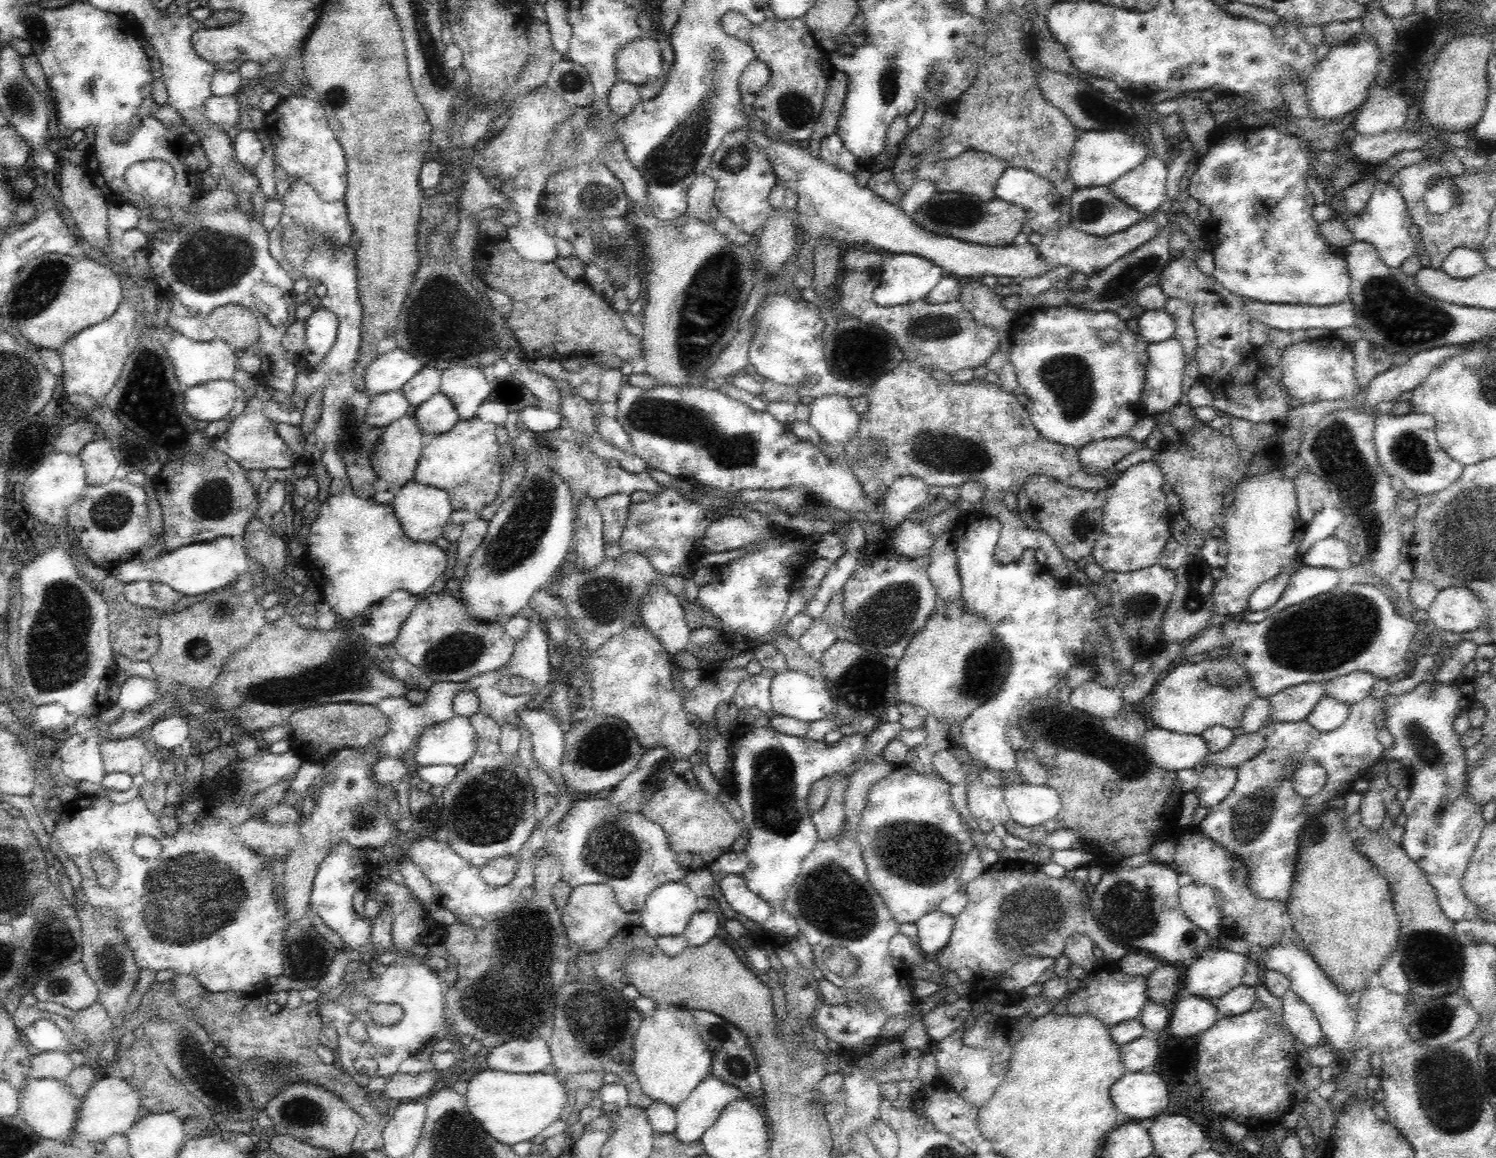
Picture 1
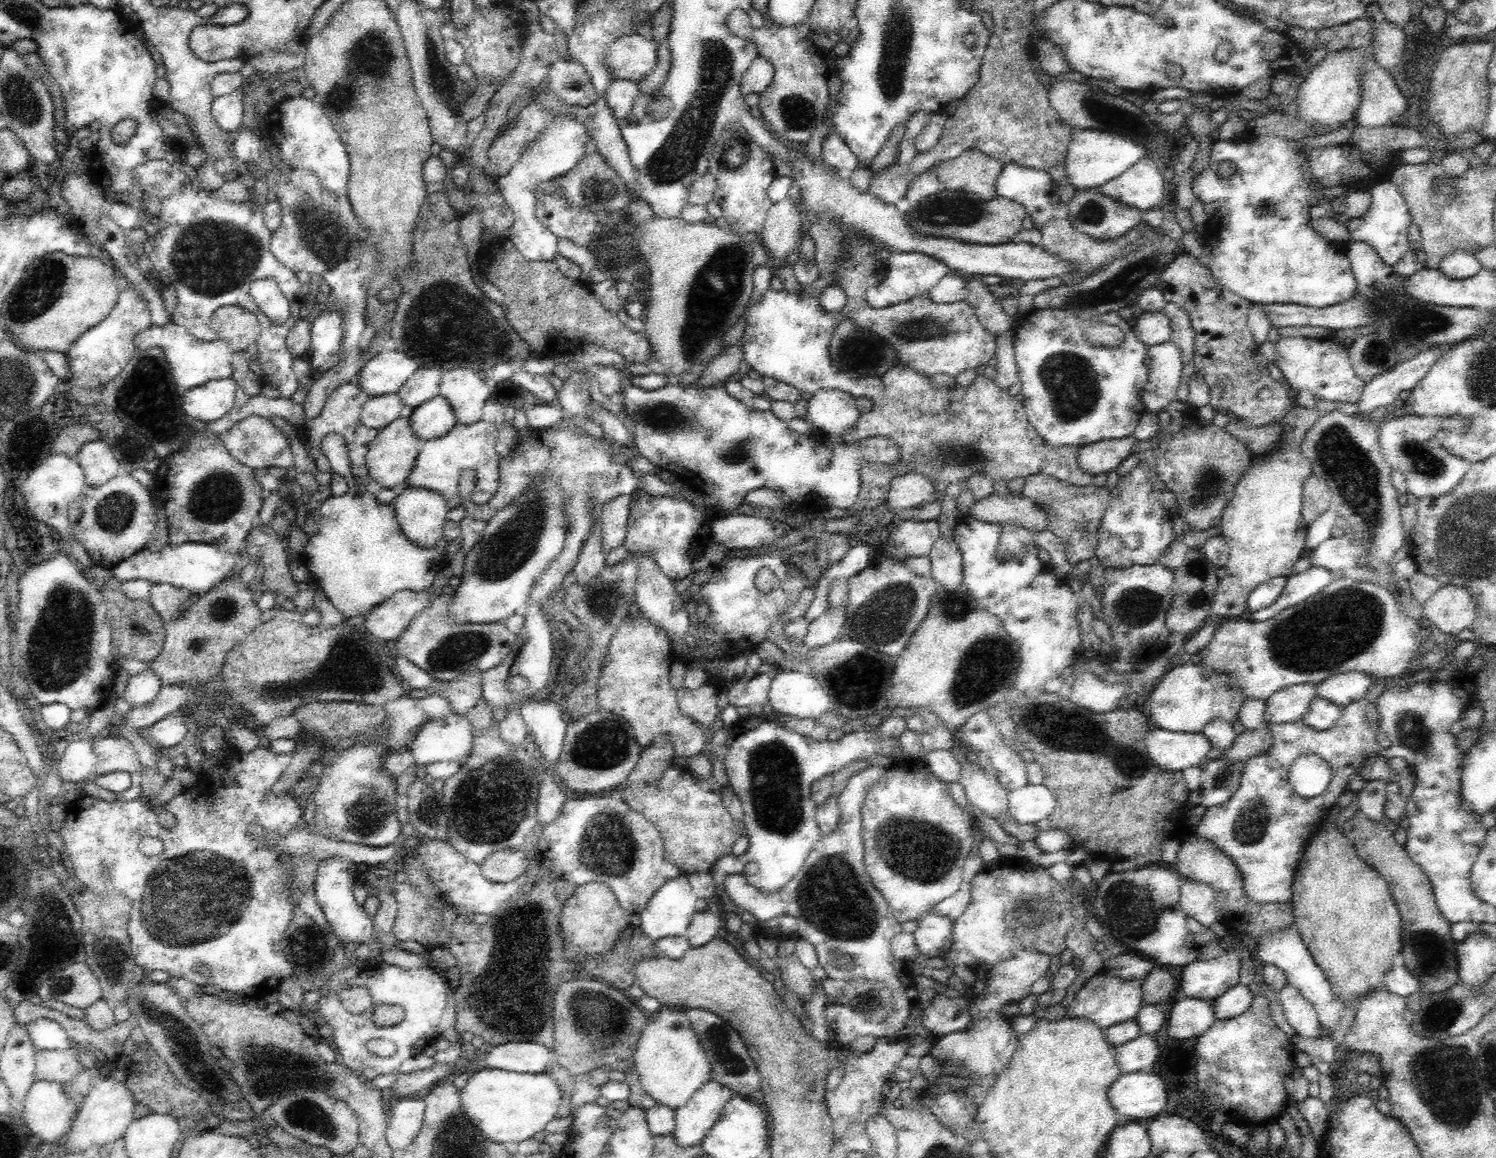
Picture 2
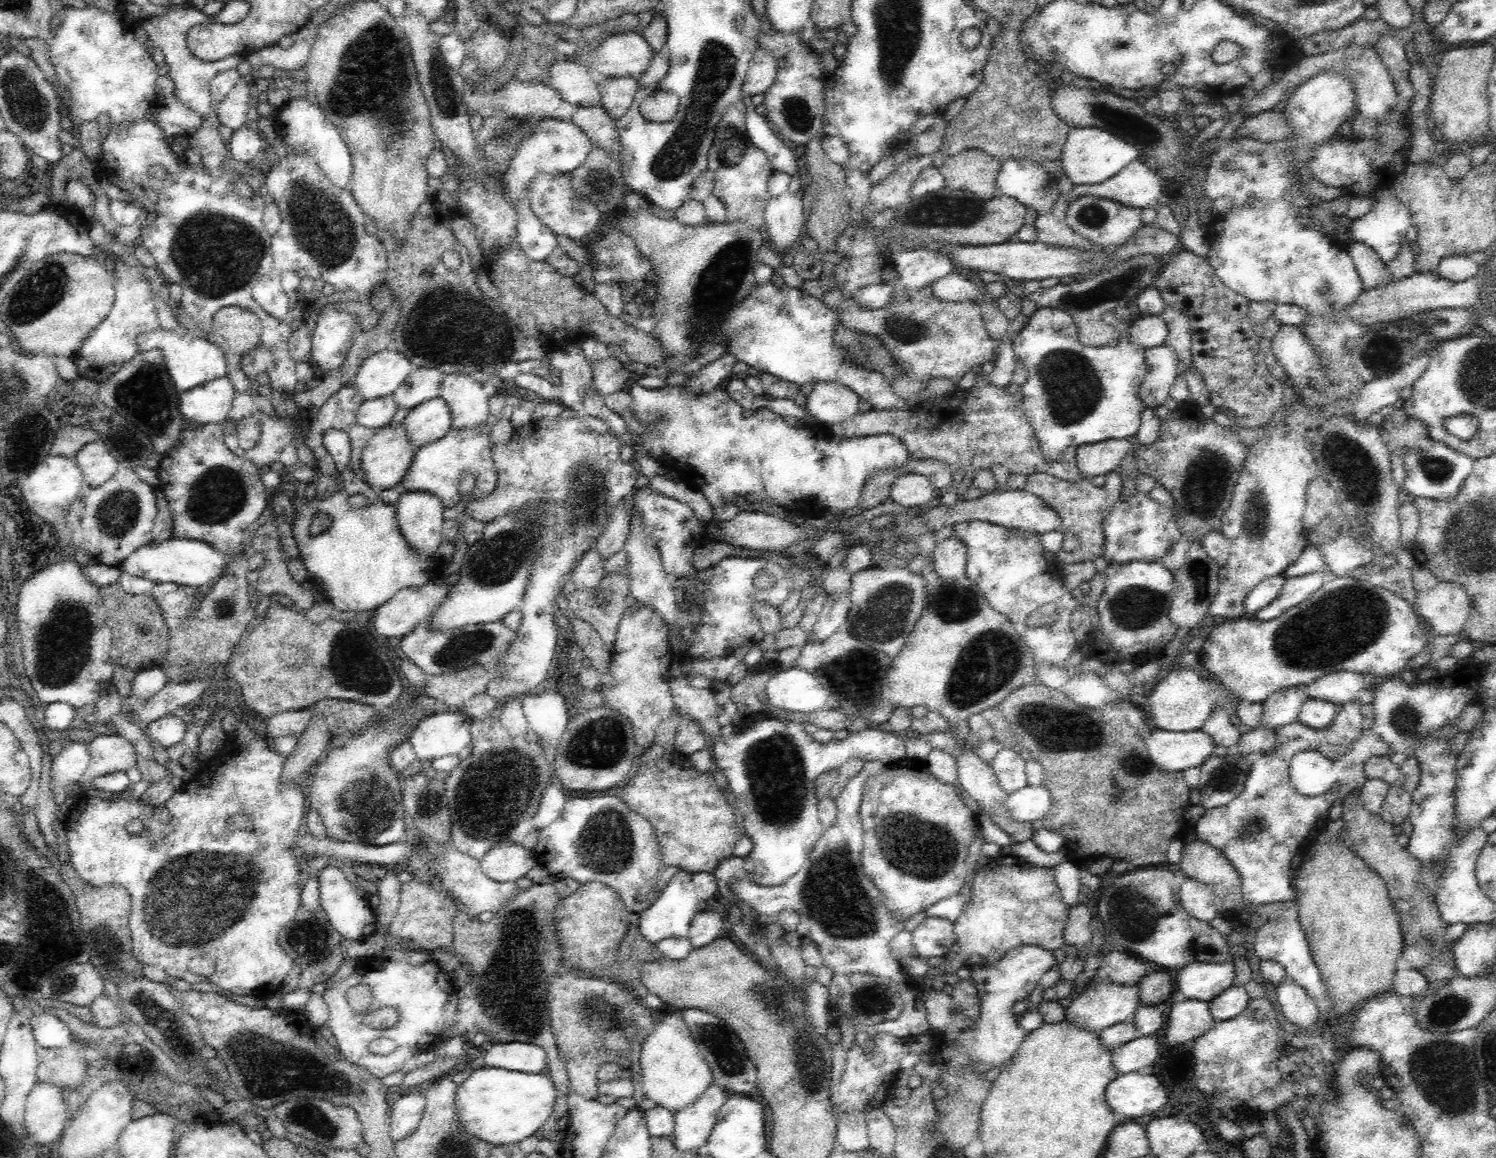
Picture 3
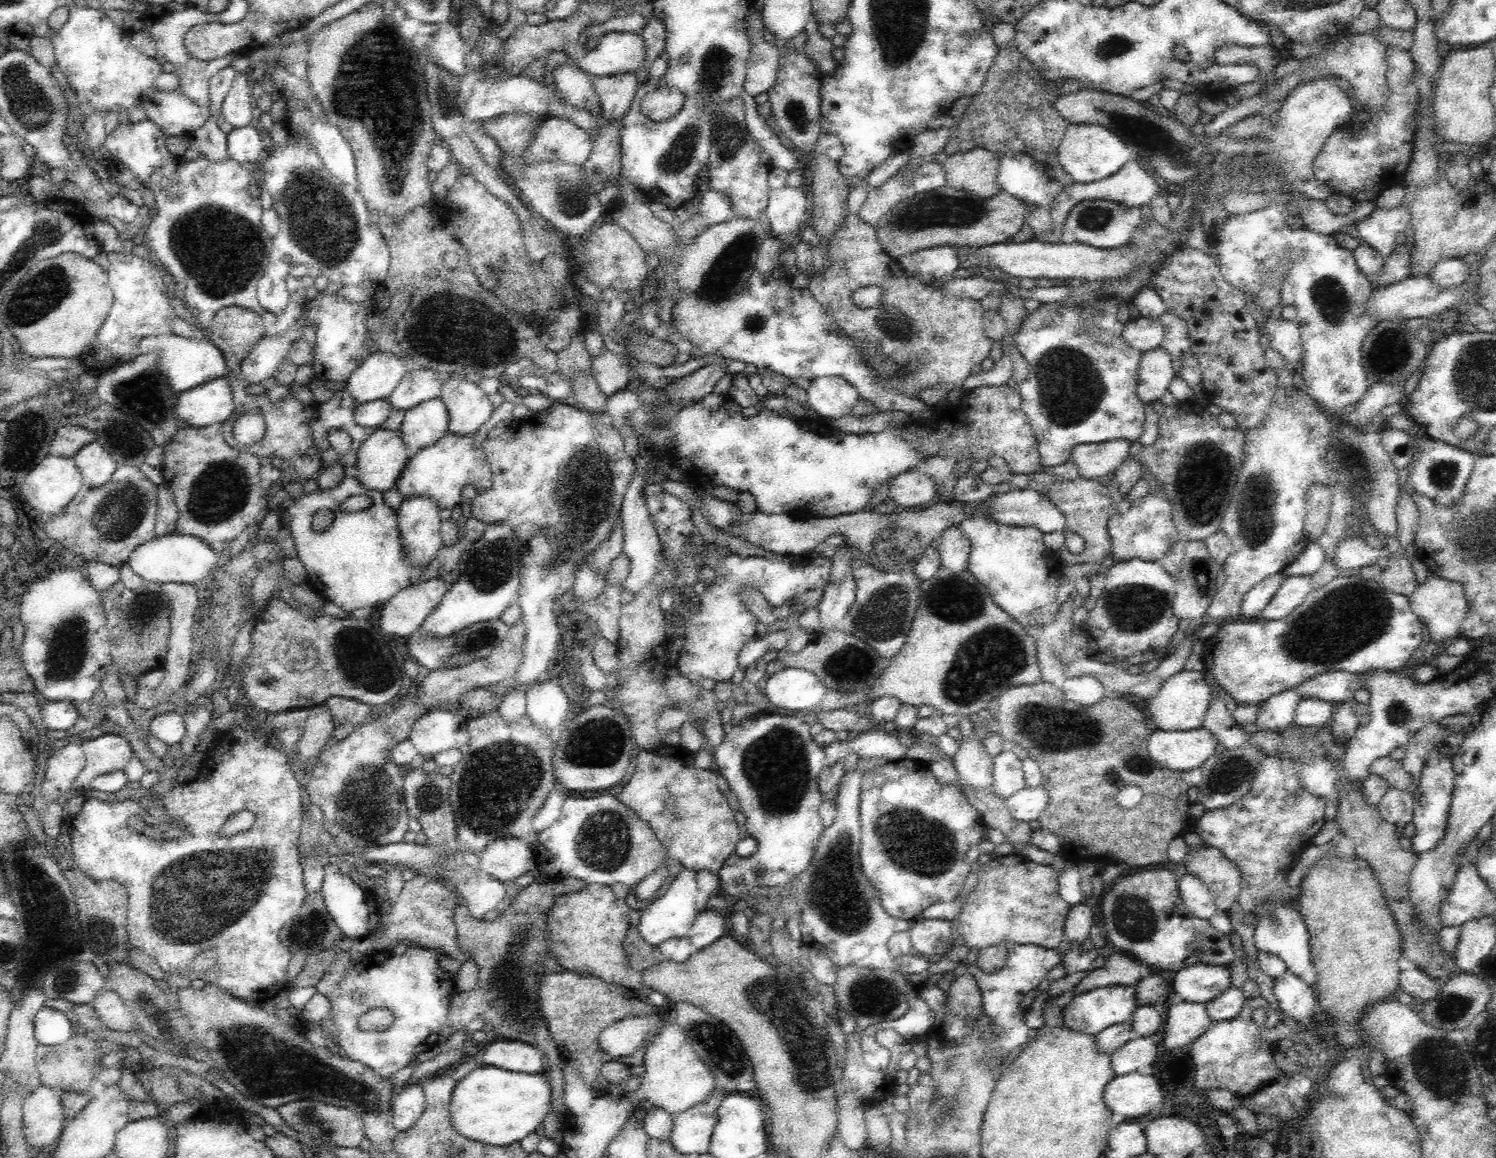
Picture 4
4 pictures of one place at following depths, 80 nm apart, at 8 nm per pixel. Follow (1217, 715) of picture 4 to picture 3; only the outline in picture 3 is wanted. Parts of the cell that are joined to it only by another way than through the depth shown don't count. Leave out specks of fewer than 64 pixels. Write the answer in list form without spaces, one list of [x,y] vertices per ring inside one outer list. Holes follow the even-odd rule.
[[[1216,706],[1208,714],[1208,718],[1206,718],[1206,722],[1201,726],[1201,729],[1210,734],[1216,745],[1222,744],[1230,750],[1236,750],[1242,734],[1238,731],[1238,728],[1234,727],[1230,721],[1230,715],[1222,706]]]

